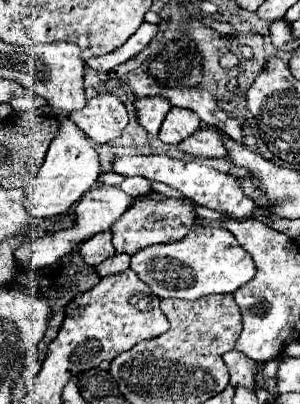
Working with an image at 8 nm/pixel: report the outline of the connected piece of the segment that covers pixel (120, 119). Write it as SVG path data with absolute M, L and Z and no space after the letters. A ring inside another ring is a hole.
M103 93L89 99L83 109L73 111L71 121L95 143L111 143L127 127L127 109L117 95Z

